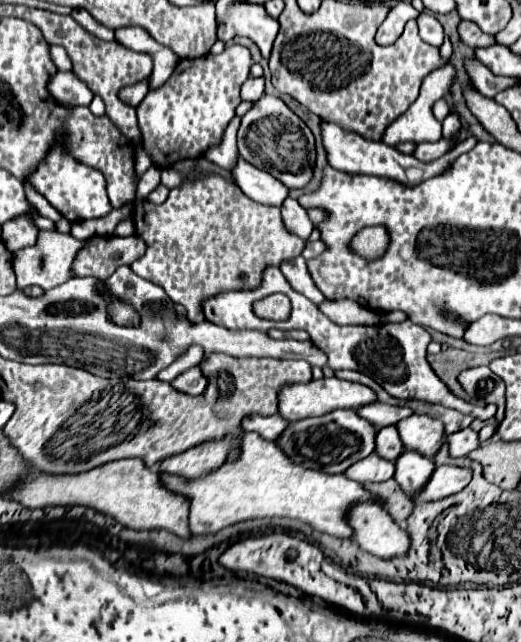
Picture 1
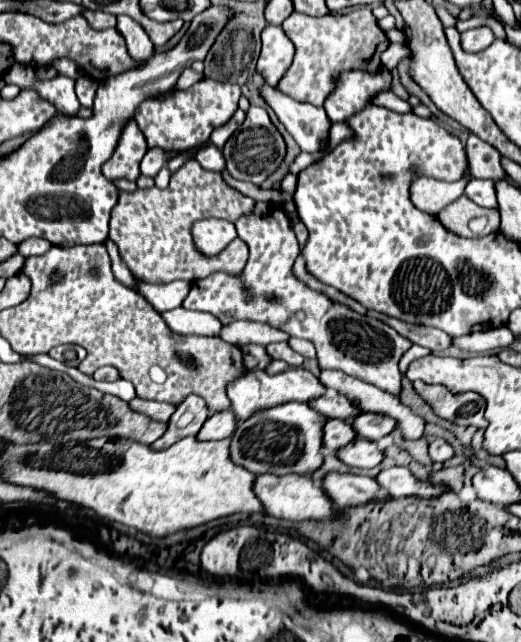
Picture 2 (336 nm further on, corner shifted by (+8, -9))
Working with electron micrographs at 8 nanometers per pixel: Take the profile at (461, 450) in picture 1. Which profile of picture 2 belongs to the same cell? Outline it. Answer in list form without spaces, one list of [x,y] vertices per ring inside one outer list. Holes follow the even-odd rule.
[[[435,438],[429,444],[429,456],[431,456],[433,462],[445,462],[445,460],[449,460],[449,458],[455,456],[455,450],[453,450],[453,446],[447,440]]]

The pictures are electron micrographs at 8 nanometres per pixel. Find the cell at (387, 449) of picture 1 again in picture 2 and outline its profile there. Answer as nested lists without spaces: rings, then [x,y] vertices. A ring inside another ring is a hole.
[[[327,420],[325,424],[325,438],[323,448],[327,452],[337,452],[337,448],[345,448],[345,444],[353,444],[357,438],[357,432],[353,432],[353,426],[343,420]]]

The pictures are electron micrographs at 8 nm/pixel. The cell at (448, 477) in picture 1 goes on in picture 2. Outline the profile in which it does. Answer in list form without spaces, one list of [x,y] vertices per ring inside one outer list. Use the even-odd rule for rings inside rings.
[[[327,474],[323,488],[339,508],[353,508],[357,504],[369,504],[369,500],[391,500],[389,494],[381,494],[379,484],[361,474]]]

